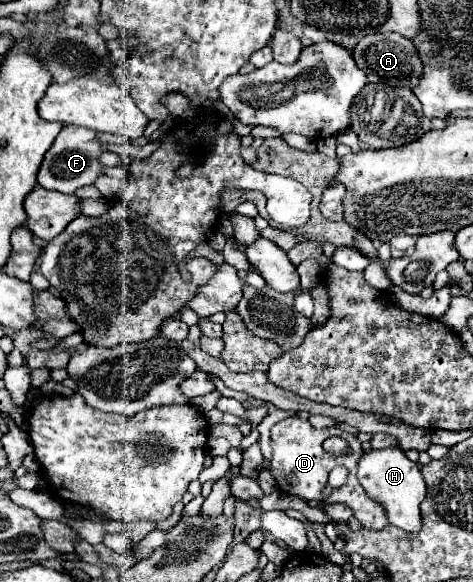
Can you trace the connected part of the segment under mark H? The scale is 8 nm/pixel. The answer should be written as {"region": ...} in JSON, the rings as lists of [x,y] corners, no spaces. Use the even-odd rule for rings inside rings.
{"region":[[[388,447],[380,451],[372,449],[364,453],[358,463],[358,481],[364,487],[366,495],[382,505],[390,525],[406,533],[418,533],[422,529],[420,503],[426,497],[426,483],[420,475],[420,465],[410,461],[400,447]]]}

